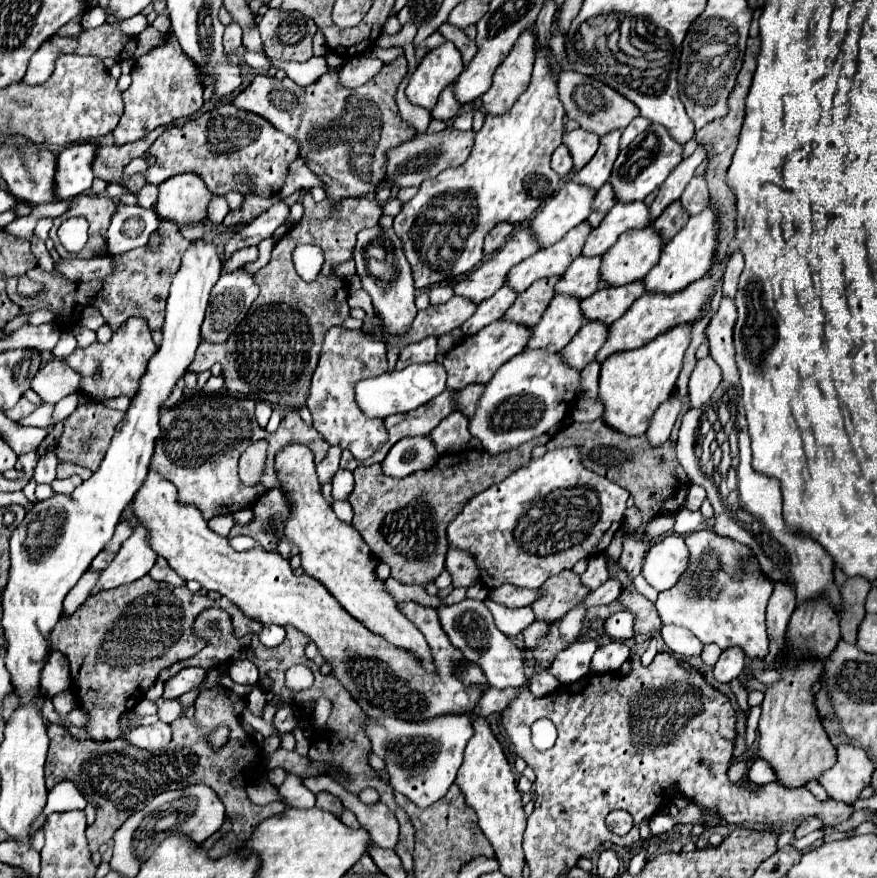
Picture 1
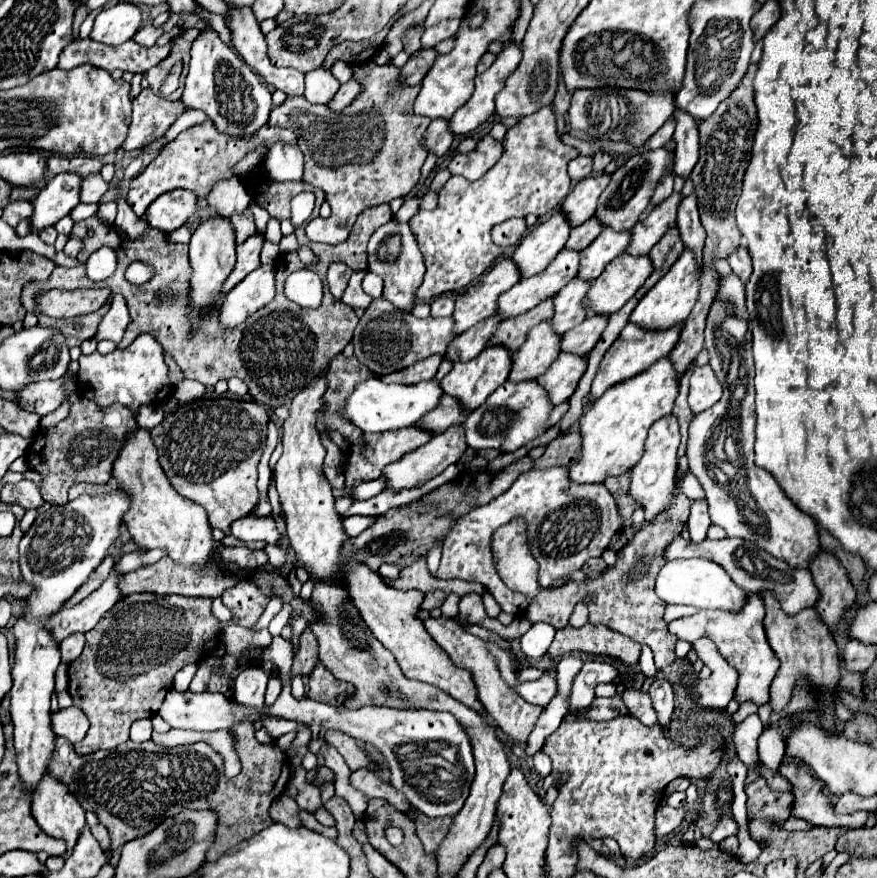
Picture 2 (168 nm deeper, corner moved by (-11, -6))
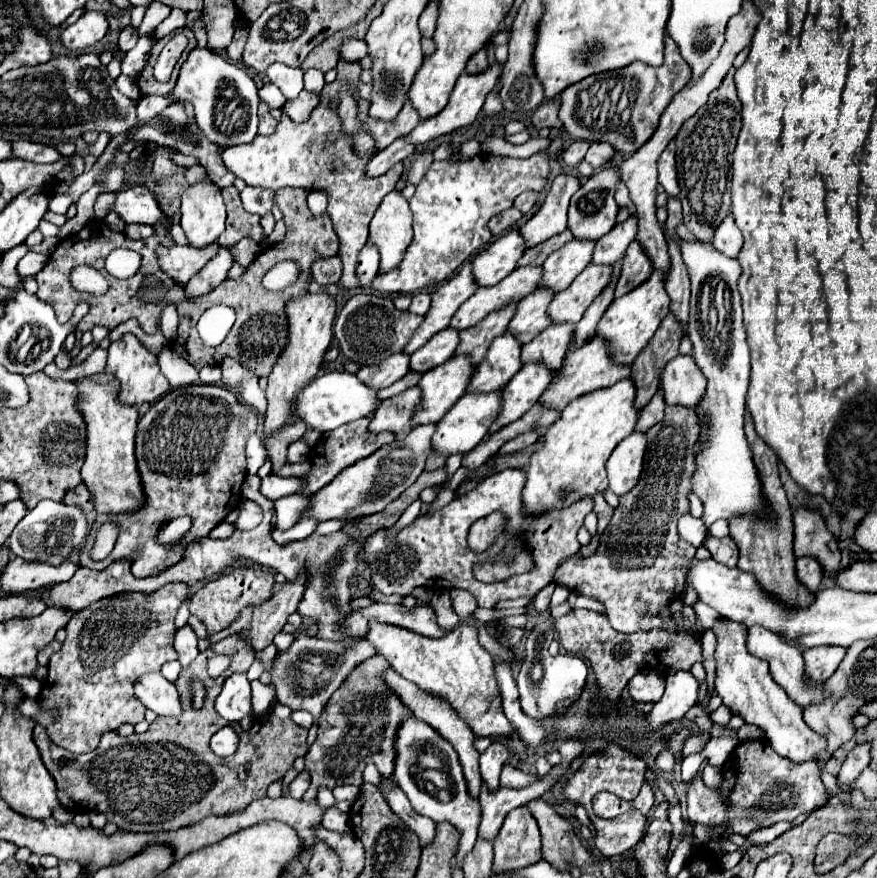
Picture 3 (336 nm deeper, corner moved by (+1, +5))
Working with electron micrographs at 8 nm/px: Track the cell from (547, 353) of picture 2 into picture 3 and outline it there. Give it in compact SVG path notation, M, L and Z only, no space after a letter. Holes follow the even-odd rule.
M511 333L497 337L481 365L475 367L467 393L491 393L493 389L505 387L511 377L521 369L519 355L521 343Z

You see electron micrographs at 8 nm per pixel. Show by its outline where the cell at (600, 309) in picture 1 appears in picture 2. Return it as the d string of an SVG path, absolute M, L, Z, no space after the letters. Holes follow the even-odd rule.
M593 314L587 316L577 328L571 328L563 336L563 350L573 352L573 354L587 354L599 340L601 332L607 328L609 316L603 314Z

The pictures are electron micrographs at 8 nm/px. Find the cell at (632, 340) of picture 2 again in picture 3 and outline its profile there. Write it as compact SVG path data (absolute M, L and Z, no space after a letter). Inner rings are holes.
M593 339L587 341L581 349L575 349L571 353L565 355L561 369L553 375L553 381L549 383L549 387L545 389L543 397L539 399L539 405L545 409L557 409L563 411L575 397L593 393L597 389L605 389L611 387L615 383L619 383L621 379L627 379L631 373L631 367L621 367L621 365L613 365L613 361L609 359L609 353L605 349L605 341L603 339Z

